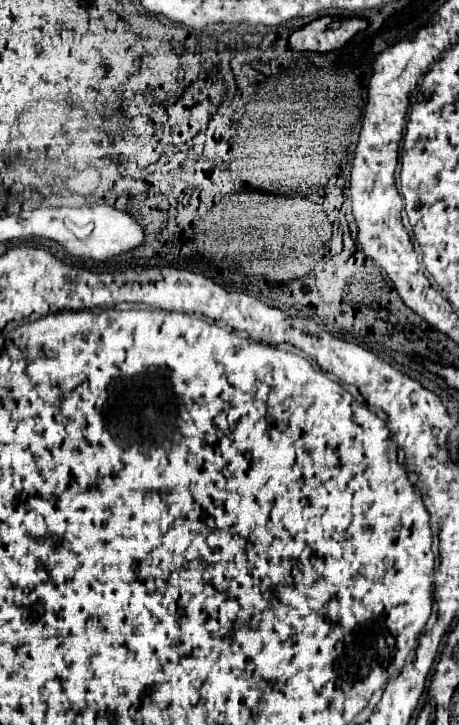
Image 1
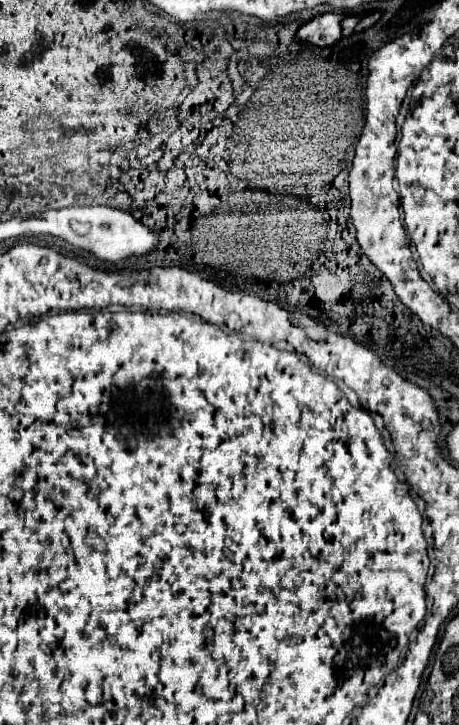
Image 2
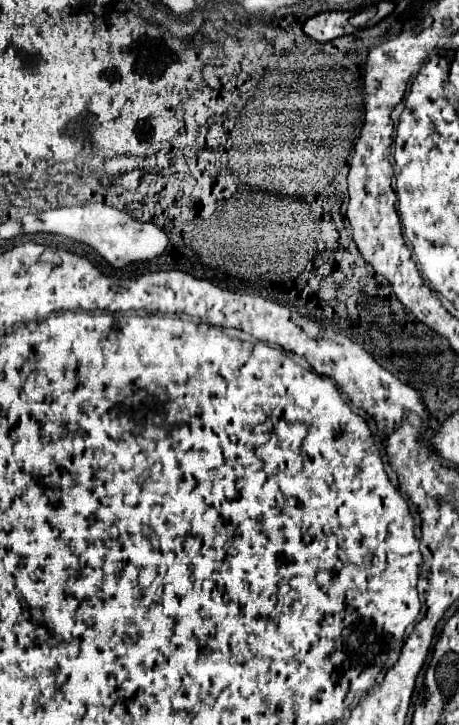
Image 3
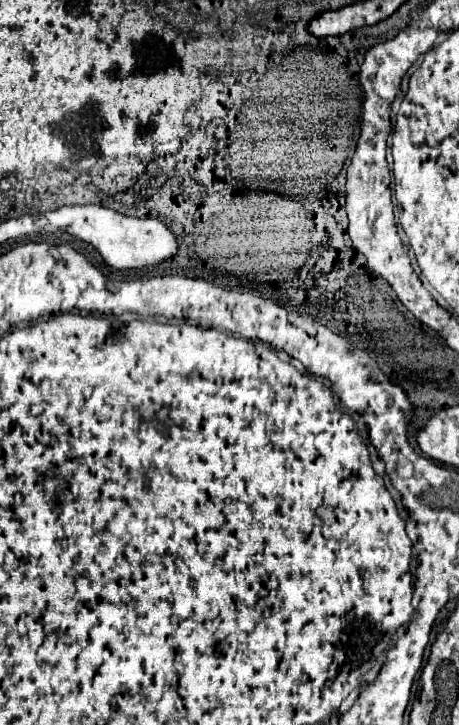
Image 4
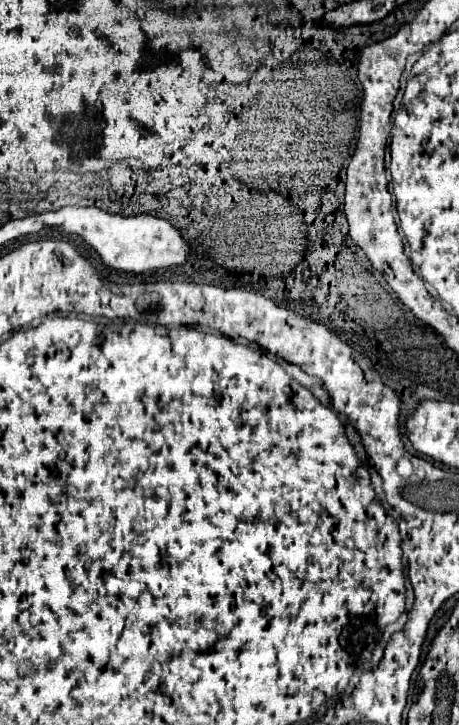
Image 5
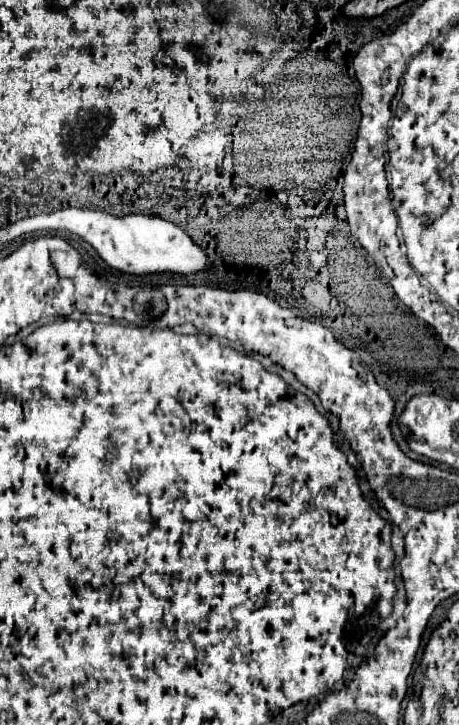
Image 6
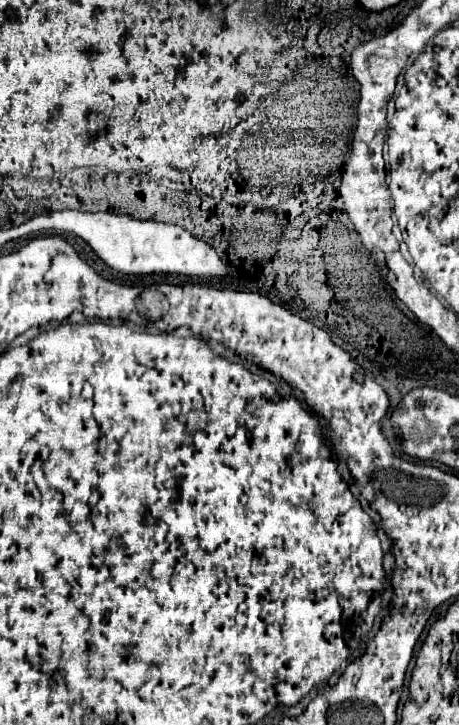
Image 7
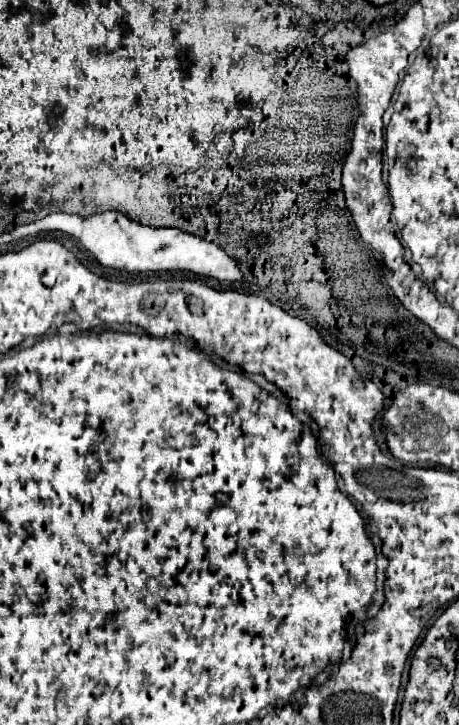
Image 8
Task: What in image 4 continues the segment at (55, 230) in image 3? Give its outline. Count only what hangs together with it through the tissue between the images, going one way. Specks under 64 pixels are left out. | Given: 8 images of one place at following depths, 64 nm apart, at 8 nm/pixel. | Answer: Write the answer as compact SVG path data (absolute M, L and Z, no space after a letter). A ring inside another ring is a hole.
M98 204L62 206L54 212L48 212L46 232L66 232L92 244L102 254L104 262L116 270L132 270L158 264L166 258L172 258L178 248L174 234L160 220L130 218Z

